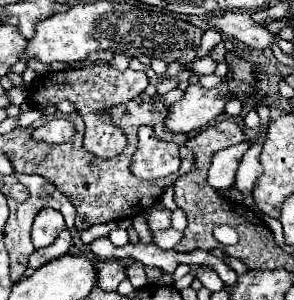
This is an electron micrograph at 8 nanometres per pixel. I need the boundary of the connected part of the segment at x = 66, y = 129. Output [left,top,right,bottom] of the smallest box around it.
[33,119,73,143]

